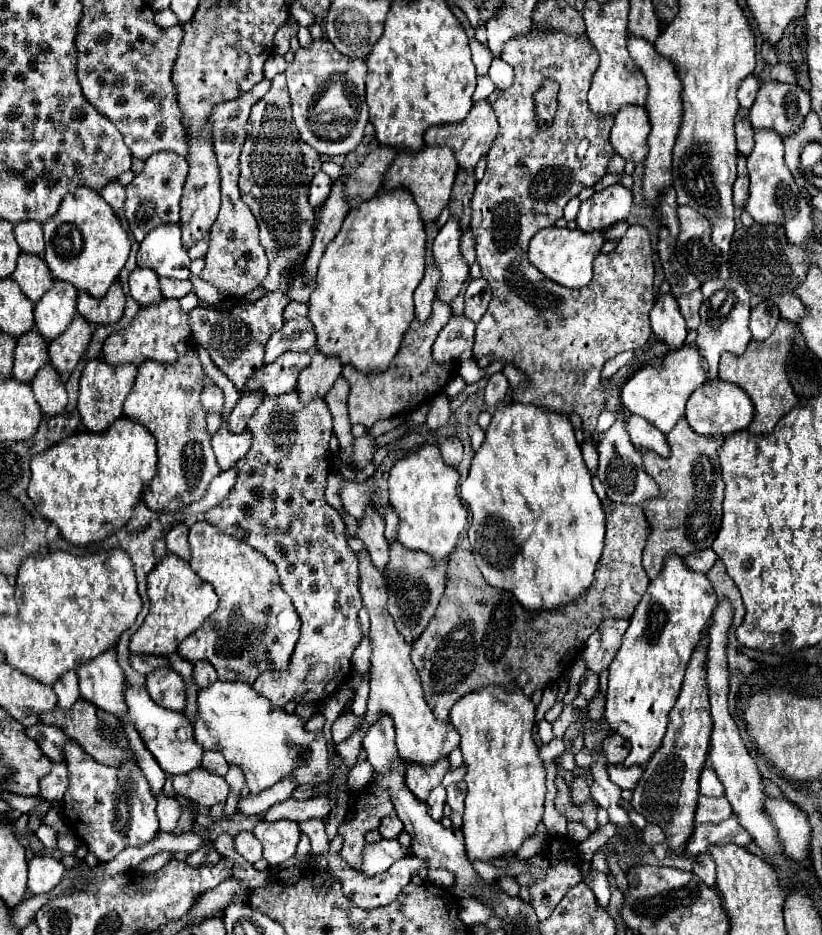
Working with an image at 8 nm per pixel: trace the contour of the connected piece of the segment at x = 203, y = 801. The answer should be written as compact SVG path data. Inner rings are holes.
M203 768L191 770L189 774L173 776L173 788L179 796L185 796L187 800L201 806L213 806L225 802L229 790L223 776L211 774Z

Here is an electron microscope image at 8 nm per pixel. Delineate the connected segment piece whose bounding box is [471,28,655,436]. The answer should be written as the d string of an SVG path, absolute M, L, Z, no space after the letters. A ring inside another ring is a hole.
M531 28L527 34L515 34L505 42L501 60L515 70L515 82L493 102L499 118L499 132L487 156L485 176L477 184L471 200L471 230L475 234L477 262L481 266L483 278L493 290L493 300L489 302L487 314L479 320L475 330L473 354L475 358L491 356L493 362L505 360L525 374L525 384L513 388L511 392L515 402L547 406L549 410L561 414L577 414L583 420L583 432L595 436L597 418L605 410L607 400L607 390L601 380L605 362L615 358L619 352L645 348L651 336L649 312L653 308L655 294L649 232L643 226L629 226L627 234L613 252L599 254L595 258L593 280L579 290L563 288L539 274L539 270L527 258L527 244L541 228L553 226L563 216L563 208L571 198L607 174L607 162L613 154L613 146L609 142L613 116L601 116L589 110L587 92L591 76L599 66L599 54L585 34L573 38L561 30ZM545 78L555 78L559 84L559 106L555 120L543 128L535 116L533 96L543 86Z

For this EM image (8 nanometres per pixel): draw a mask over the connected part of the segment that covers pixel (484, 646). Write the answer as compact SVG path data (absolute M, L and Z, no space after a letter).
M607 500L607 504L603 504L603 510L607 516L605 550L601 562L597 564L593 586L589 586L589 590L581 594L577 602L569 602L565 610L541 610L541 614L533 614L533 610L521 610L513 594L509 594L507 590L497 590L481 578L481 572L469 550L457 548L451 552L447 568L447 588L437 606L437 614L413 644L413 664L421 676L425 702L439 720L449 718L449 710L455 700L469 694L471 690L479 690L489 684L517 684L527 696L531 696L535 688L559 680L573 666L583 644L605 618L631 618L635 606L649 586L649 578L641 566L641 554L649 536L649 522L643 510L637 506L615 504L613 500Z

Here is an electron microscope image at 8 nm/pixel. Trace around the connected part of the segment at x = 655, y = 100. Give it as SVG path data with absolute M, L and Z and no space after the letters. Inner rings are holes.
M633 34L627 36L627 50L631 54L631 58L635 60L637 68L641 70L641 74L645 76L647 84L649 84L649 94L647 94L647 104L645 110L649 114L649 122L651 122L651 134L649 134L649 154L645 158L645 170L643 170L643 200L649 206L657 206L659 204L659 196L663 196L665 188L671 186L671 152L679 134L679 126L681 126L681 114L683 114L683 102L681 102L681 94L683 94L683 86L679 80L679 74L675 70L675 66L671 64L671 60L667 60L665 56L655 52L655 46L651 42L645 42L645 38L637 38Z

